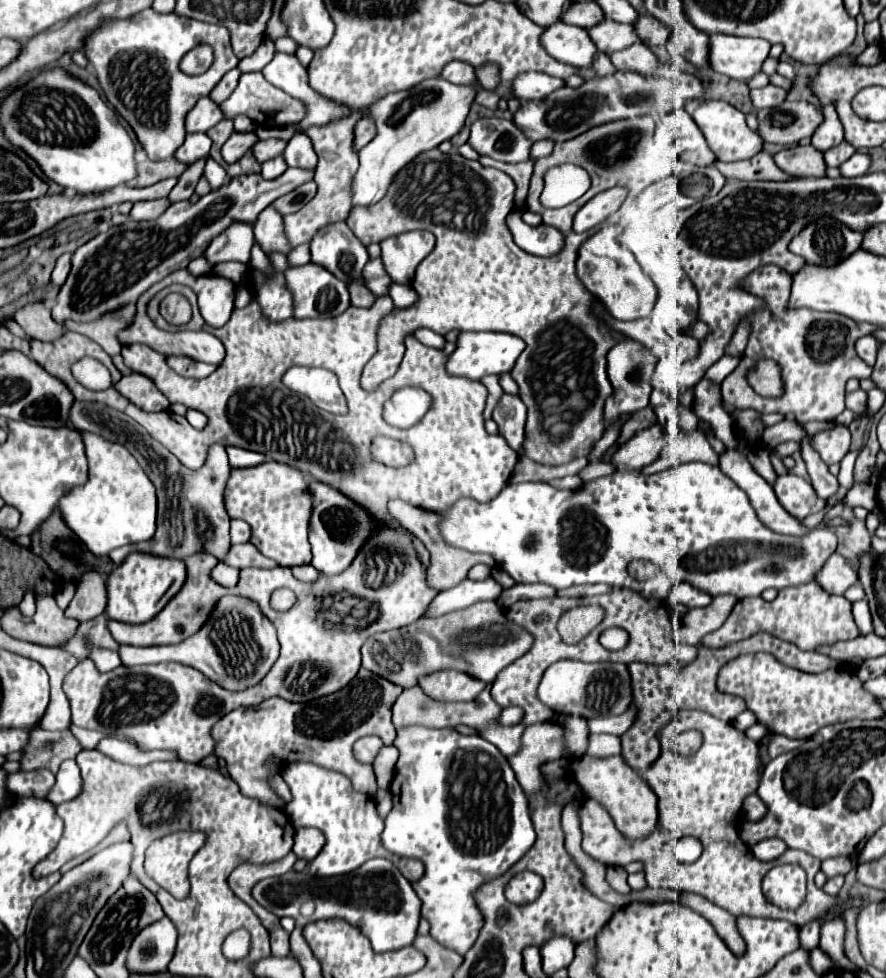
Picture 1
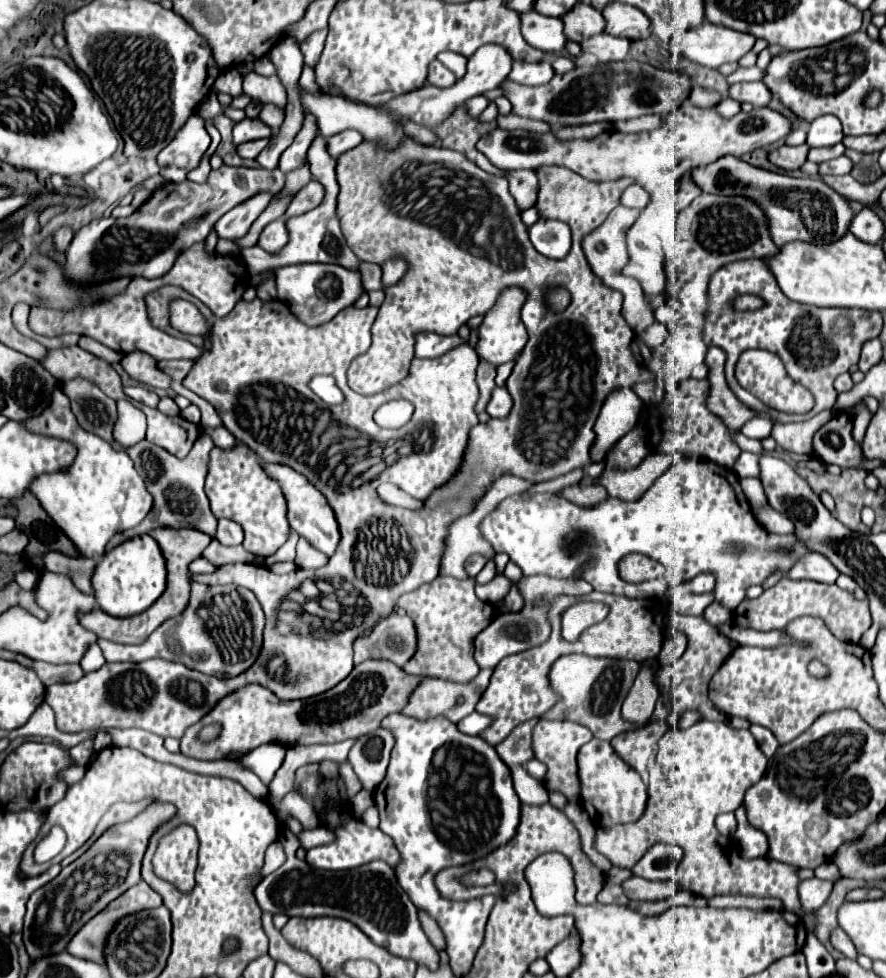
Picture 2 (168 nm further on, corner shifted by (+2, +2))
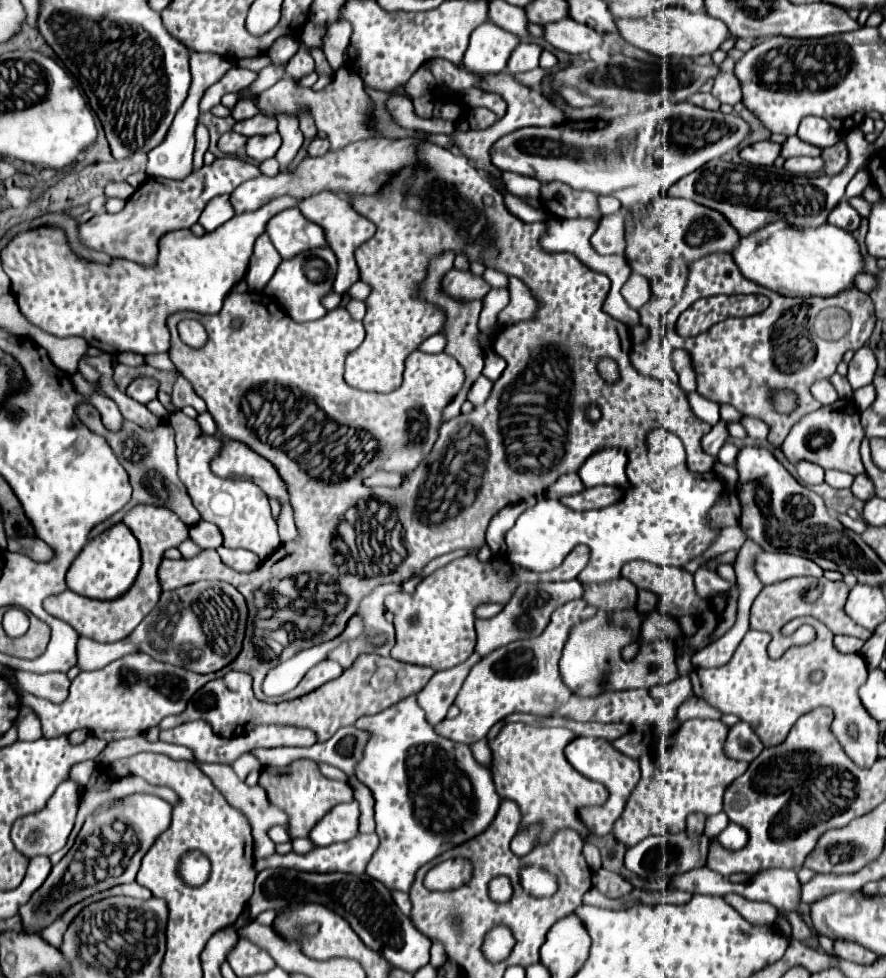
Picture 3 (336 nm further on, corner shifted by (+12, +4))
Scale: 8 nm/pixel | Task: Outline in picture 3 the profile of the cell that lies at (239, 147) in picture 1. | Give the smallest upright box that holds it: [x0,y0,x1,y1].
[232,114,276,138]

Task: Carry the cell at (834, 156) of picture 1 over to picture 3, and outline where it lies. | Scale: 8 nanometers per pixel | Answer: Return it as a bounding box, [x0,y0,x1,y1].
[782,136,822,158]

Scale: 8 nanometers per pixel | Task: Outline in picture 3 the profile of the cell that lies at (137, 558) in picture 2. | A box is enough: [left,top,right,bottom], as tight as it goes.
[66,524,142,602]

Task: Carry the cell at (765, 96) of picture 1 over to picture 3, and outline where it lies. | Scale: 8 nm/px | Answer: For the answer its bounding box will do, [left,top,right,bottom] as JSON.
[712,58,742,106]

